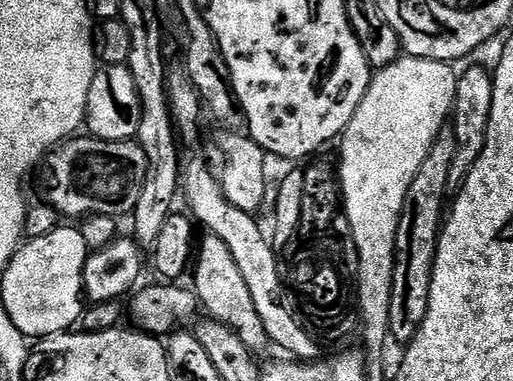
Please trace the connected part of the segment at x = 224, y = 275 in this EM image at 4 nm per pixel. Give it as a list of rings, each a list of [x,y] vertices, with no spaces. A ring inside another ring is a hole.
[[[205,233],[204,239],[199,239],[198,249],[194,254],[194,270],[196,266],[196,284],[194,291],[199,299],[199,305],[203,313],[213,322],[226,324],[246,344],[246,348],[253,352],[269,349],[270,343],[266,334],[266,327],[262,324],[262,316],[258,316],[258,308],[250,297],[250,288],[246,285],[246,279],[234,260],[230,248],[217,234]]]

